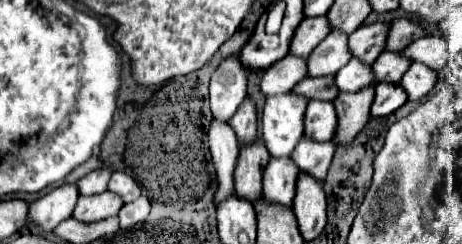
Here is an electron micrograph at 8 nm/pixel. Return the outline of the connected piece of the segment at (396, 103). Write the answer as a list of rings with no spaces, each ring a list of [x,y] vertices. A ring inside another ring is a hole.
[[[387,84],[375,86],[375,102],[371,106],[371,116],[383,118],[401,108],[407,102],[407,94],[403,92],[401,86],[387,88]]]

